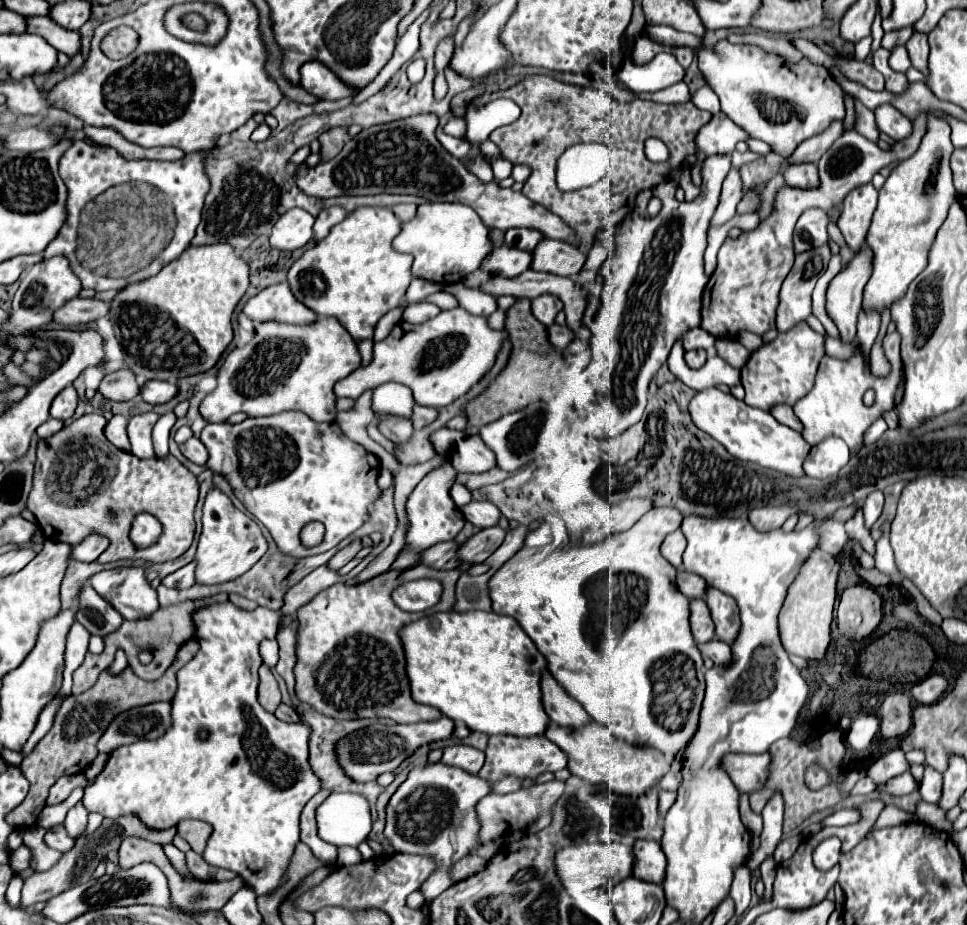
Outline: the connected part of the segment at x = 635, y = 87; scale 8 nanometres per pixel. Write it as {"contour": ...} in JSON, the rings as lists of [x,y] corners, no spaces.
{"contour":[[[661,52],[651,62],[639,66],[631,64],[631,60],[625,60],[625,64],[617,72],[617,80],[623,82],[633,92],[657,92],[667,86],[673,86],[681,82],[685,76],[685,70],[675,60],[675,56]]]}

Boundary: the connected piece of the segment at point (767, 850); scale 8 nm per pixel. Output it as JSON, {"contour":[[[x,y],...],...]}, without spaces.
{"contour":[[[773,796],[769,800],[769,804],[763,810],[763,832],[761,832],[761,846],[749,856],[747,866],[751,870],[759,868],[761,862],[765,862],[767,858],[773,856],[783,832],[781,832],[781,824],[783,824],[783,800],[781,796]]]}

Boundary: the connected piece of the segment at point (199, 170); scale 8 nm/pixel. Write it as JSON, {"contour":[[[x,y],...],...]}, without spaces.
{"contour":[[[73,142],[71,148],[59,160],[59,174],[61,174],[65,186],[67,186],[67,204],[65,204],[67,220],[61,226],[61,230],[57,232],[57,236],[49,242],[49,248],[45,248],[43,256],[45,258],[51,258],[51,256],[65,256],[65,258],[69,258],[71,270],[81,280],[83,288],[91,288],[95,292],[103,292],[103,290],[121,290],[123,286],[127,286],[131,282],[131,276],[127,276],[127,278],[97,276],[95,272],[89,272],[77,260],[73,260],[75,248],[77,248],[79,214],[81,214],[83,206],[89,200],[93,200],[95,196],[99,196],[101,192],[105,192],[111,186],[117,186],[117,184],[123,184],[123,182],[147,182],[147,184],[155,186],[157,190],[161,190],[165,194],[165,198],[173,204],[173,210],[175,210],[175,216],[177,216],[177,228],[173,230],[173,240],[165,246],[165,252],[161,252],[161,256],[157,256],[157,260],[153,260],[153,264],[149,264],[149,268],[145,268],[145,276],[153,276],[165,264],[169,264],[171,260],[179,258],[181,252],[191,244],[191,240],[195,236],[195,230],[197,230],[199,220],[201,220],[203,198],[209,192],[209,178],[205,176],[203,162],[205,162],[205,152],[191,152],[191,154],[183,156],[177,162],[161,162],[161,160],[129,162],[129,160],[121,158],[111,148],[93,148],[93,146],[85,144],[85,142]]]}

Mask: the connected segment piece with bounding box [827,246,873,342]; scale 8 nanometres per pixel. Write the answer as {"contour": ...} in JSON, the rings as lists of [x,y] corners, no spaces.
{"contour":[[[861,248],[853,260],[829,282],[827,288],[827,314],[841,332],[841,340],[855,340],[857,314],[861,312],[863,288],[873,270],[873,260],[869,260],[869,248]]]}

